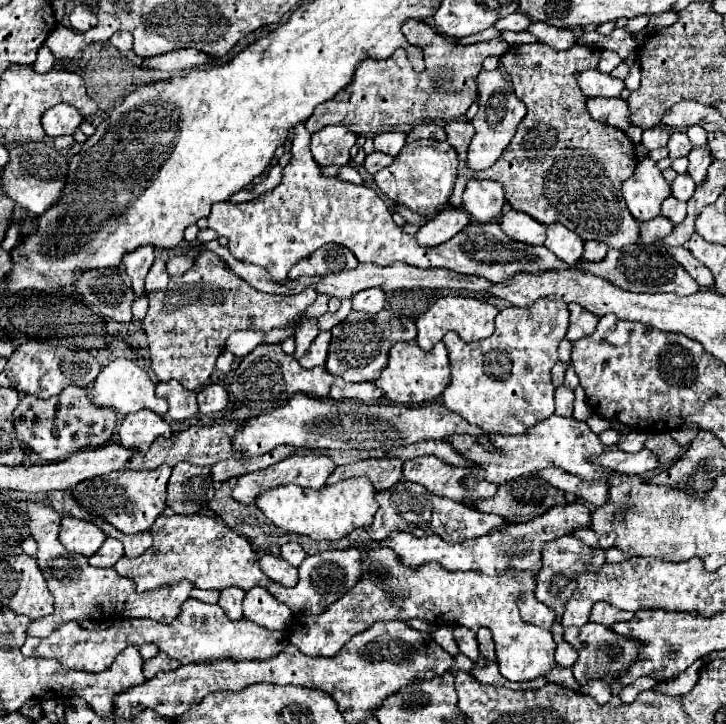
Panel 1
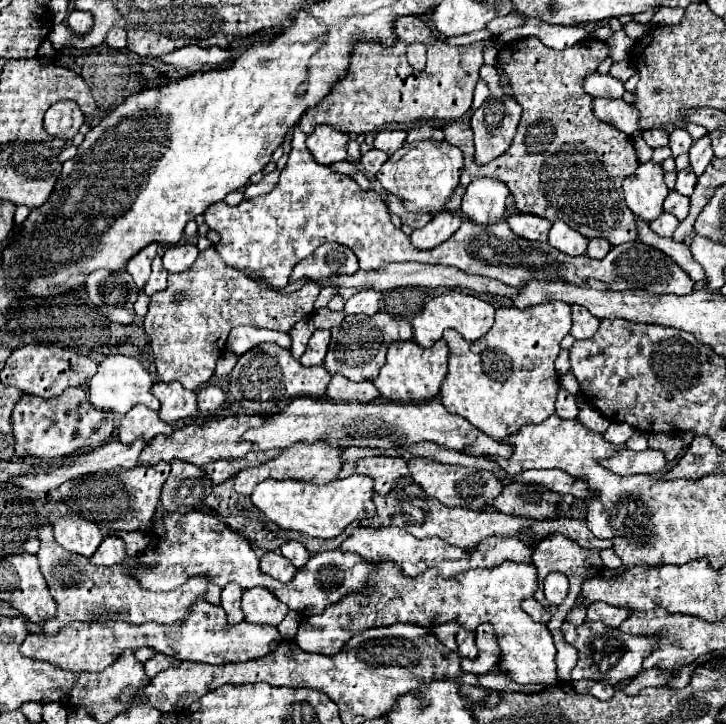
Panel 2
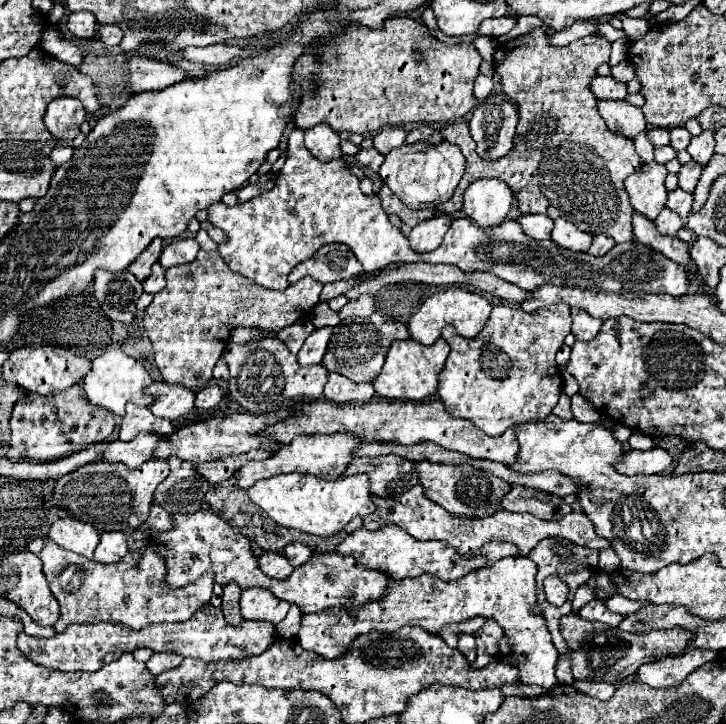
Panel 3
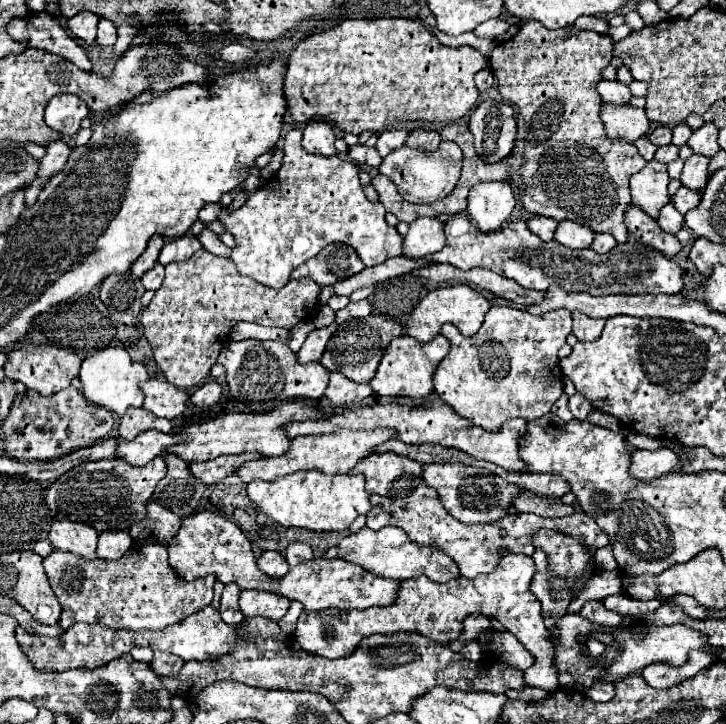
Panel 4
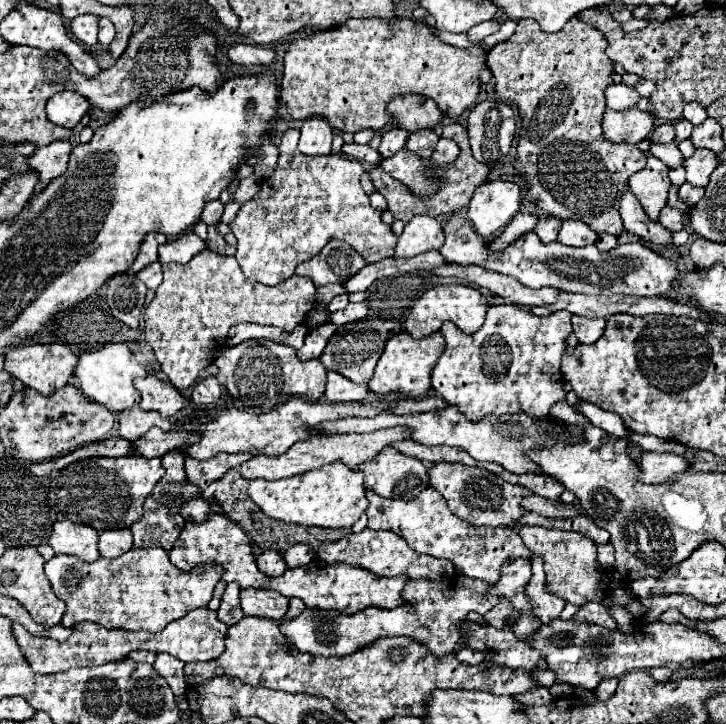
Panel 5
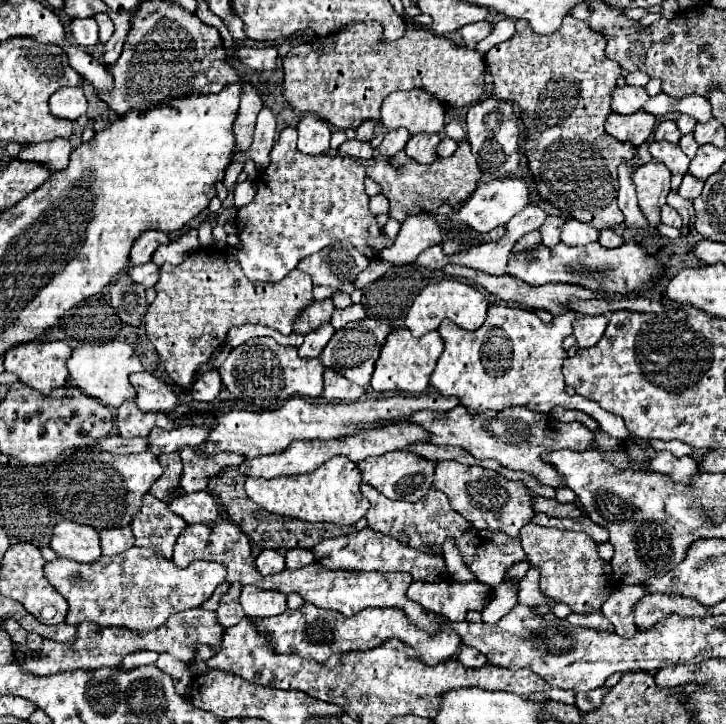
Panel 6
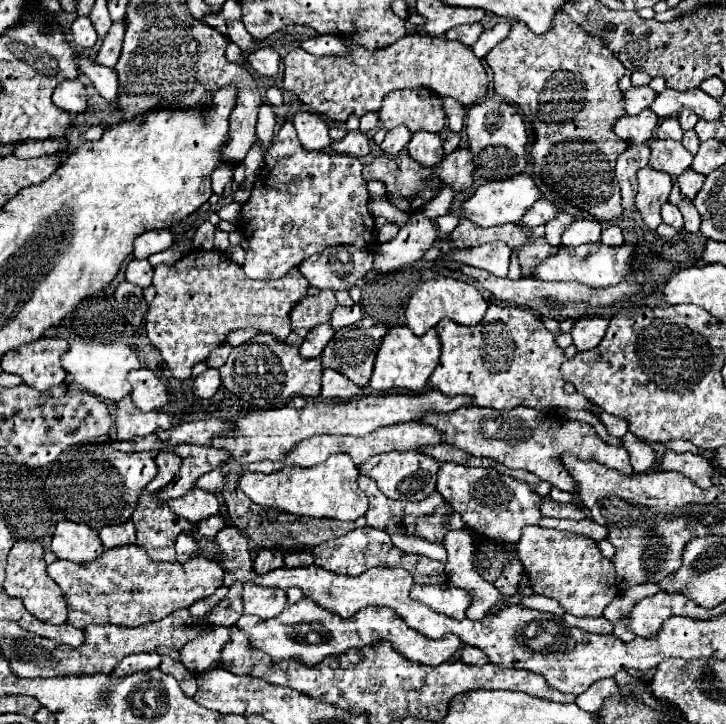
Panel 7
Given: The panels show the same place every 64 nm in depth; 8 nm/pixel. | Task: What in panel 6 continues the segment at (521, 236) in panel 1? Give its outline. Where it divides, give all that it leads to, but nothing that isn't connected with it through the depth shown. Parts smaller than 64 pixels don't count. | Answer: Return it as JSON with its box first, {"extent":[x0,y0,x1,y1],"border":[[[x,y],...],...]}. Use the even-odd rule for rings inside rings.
{"extent":[540,216,564,246],"border":[[[548,216],[540,228],[540,234],[542,234],[542,244],[544,246],[554,246],[560,242],[560,230],[562,230],[562,224],[564,224],[564,218],[560,216]]]}

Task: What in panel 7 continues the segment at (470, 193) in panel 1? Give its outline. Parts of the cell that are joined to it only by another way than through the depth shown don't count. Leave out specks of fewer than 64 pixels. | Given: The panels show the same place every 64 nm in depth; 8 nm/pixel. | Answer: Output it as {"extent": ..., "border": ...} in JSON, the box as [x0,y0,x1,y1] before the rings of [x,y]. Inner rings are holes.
{"extent":[436,174,542,236],"border":[[[528,174],[512,176],[510,180],[498,180],[498,182],[486,182],[478,186],[472,198],[468,198],[460,210],[460,216],[468,218],[470,222],[478,224],[480,228],[490,228],[506,222],[516,222],[522,218],[522,214],[542,196],[542,192],[534,186],[534,180]],[[446,214],[446,216],[440,216],[440,218],[436,218],[436,226],[438,226],[438,230],[444,234],[444,236],[448,236],[456,226],[458,226],[458,214]]]}

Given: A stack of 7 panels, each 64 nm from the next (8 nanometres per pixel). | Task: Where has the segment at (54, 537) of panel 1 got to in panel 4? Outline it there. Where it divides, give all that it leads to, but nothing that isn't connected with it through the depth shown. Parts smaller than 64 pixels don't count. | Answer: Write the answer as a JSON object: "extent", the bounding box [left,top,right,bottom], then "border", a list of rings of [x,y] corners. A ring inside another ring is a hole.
{"extent":[44,544,216,630],"border":[[[156,544],[132,546],[120,560],[82,560],[72,552],[52,550],[44,558],[44,570],[62,606],[62,630],[68,630],[76,622],[104,624],[124,630],[162,630],[208,606],[216,582],[214,574],[194,582],[182,580],[170,568],[166,548]]]}

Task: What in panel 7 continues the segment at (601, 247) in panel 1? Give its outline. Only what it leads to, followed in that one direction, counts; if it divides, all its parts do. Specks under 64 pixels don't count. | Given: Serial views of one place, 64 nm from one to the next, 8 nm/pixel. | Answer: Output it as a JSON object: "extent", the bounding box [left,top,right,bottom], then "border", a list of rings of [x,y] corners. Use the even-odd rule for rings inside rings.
{"extent":[600,224,624,246],"border":[[[604,224],[600,242],[606,244],[606,246],[622,246],[624,244],[624,238],[622,238],[620,226],[616,226],[616,224]]]}

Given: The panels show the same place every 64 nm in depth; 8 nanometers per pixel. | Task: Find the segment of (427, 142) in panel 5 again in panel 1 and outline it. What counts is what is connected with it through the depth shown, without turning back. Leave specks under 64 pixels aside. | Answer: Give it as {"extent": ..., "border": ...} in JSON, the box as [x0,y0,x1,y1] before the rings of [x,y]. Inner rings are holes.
{"extent":[306,20,508,142],"border":[[[408,20],[402,26],[402,32],[410,46],[422,48],[424,54],[424,72],[416,72],[408,62],[406,50],[398,48],[388,60],[364,60],[354,74],[354,82],[338,92],[336,98],[316,106],[314,114],[306,120],[310,132],[318,132],[330,124],[344,124],[358,136],[374,136],[382,126],[410,124],[414,126],[408,132],[408,142],[420,138],[446,140],[446,132],[438,124],[422,124],[424,120],[452,120],[466,114],[466,110],[476,100],[476,76],[482,70],[482,62],[488,56],[502,56],[508,52],[508,44],[502,38],[492,42],[480,42],[462,46],[444,38],[436,28],[428,26],[422,20]]]}

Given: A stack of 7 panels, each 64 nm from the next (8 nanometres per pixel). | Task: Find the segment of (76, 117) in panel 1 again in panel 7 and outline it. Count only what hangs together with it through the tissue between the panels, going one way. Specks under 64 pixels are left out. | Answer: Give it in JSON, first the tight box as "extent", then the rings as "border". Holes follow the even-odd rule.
{"extent":[52,80,86,114],"border":[[[64,80],[54,90],[52,102],[68,114],[82,114],[86,110],[86,88],[80,80]]]}

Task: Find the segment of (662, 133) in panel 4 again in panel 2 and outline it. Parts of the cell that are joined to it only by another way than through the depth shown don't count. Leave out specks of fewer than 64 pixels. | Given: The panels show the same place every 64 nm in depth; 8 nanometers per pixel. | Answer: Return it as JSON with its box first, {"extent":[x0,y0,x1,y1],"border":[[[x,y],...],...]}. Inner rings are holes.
{"extent":[642,128,668,148],"border":[[[652,128],[652,130],[644,130],[642,138],[646,140],[646,144],[650,148],[660,148],[660,146],[668,146],[668,130],[664,128]]]}

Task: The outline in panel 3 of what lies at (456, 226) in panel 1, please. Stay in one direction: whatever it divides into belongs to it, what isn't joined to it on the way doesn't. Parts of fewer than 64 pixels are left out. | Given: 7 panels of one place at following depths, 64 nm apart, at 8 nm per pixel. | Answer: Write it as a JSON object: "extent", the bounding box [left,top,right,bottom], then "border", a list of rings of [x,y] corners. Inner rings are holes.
{"extent":[408,214,452,252],"border":[[[440,214],[440,216],[434,216],[434,218],[424,220],[418,226],[414,226],[408,236],[412,250],[416,250],[416,252],[436,250],[442,244],[442,238],[448,232],[450,224],[452,224],[452,218],[448,214]]]}

